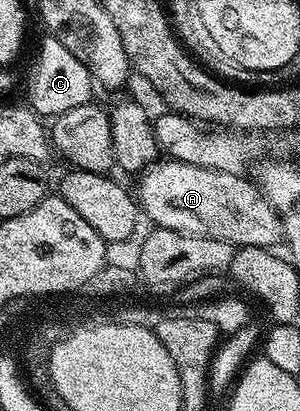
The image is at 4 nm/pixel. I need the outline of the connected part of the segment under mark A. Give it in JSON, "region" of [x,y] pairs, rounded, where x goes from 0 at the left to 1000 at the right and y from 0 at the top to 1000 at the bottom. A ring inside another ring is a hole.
{"region":[[[557,384],[507,397],[467,426],[457,482],[487,528],[533,557],[750,584],[787,601],[907,606],[947,582],[940,523],[907,506],[873,460],[820,433]]]}

